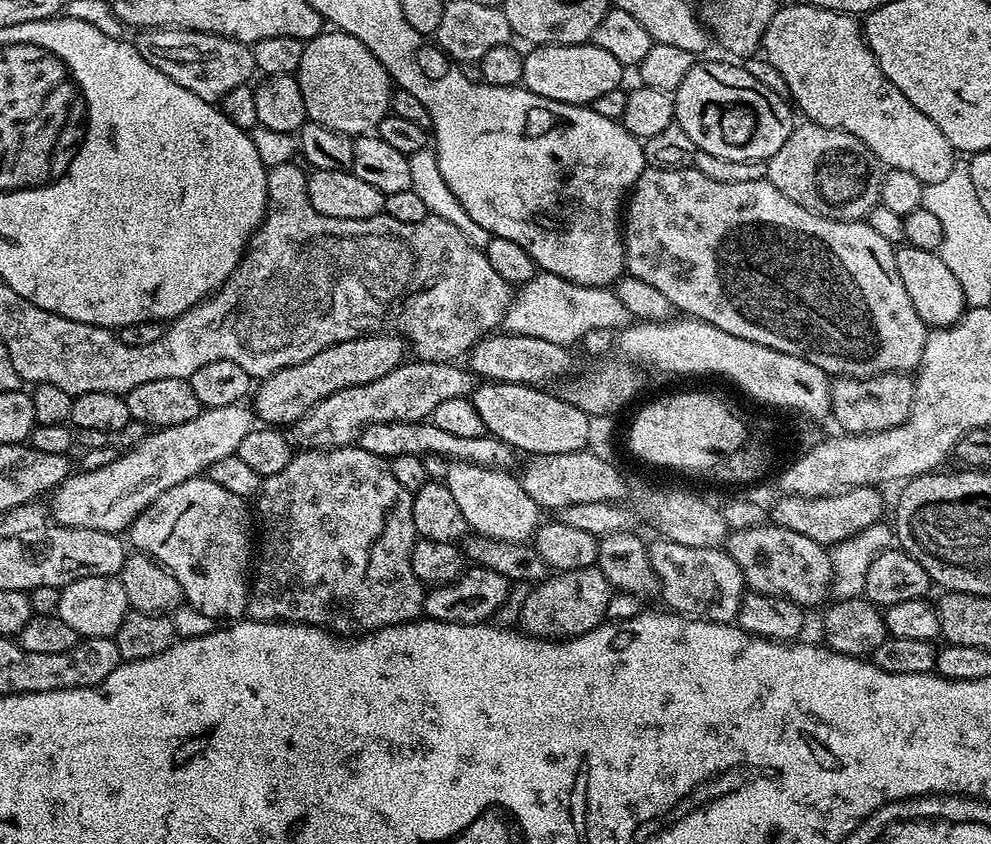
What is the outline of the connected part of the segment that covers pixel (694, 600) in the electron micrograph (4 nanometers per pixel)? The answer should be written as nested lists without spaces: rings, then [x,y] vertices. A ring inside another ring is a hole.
[[[659,538],[647,545],[648,561],[654,574],[660,579],[660,596],[671,611],[693,620],[709,620],[715,624],[731,624],[740,612],[740,599],[746,591],[744,572],[723,547],[699,548],[680,545],[671,538]]]

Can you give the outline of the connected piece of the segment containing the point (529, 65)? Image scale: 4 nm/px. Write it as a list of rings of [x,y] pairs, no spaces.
[[[594,43],[541,44],[524,52],[522,84],[529,92],[563,104],[591,105],[598,94],[621,87],[625,65]]]

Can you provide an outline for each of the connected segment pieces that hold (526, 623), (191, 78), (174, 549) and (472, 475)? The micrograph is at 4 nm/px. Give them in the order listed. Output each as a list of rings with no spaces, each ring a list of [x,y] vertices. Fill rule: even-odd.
[[[596,566],[565,572],[556,570],[529,588],[532,589],[529,590],[528,597],[520,604],[519,627],[527,635],[539,636],[541,640],[567,640],[605,623],[608,603],[614,595],[612,583]]]
[[[161,26],[159,28],[146,28],[135,33],[134,47],[136,53],[150,66],[154,66],[166,78],[178,82],[178,86],[186,86],[190,94],[198,94],[198,98],[219,102],[234,86],[242,86],[251,81],[251,76],[257,75],[256,63],[251,47],[244,44],[241,40],[231,40],[229,36],[215,36],[213,32],[195,32],[189,28],[169,28]]]
[[[203,475],[196,476],[193,480],[182,482],[170,490],[163,492],[153,504],[146,509],[142,515],[137,516],[136,521],[132,523],[131,528],[127,529],[126,536],[130,541],[131,547],[137,552],[142,552],[146,556],[151,556],[158,563],[163,564],[168,571],[174,574],[178,586],[184,591],[184,600],[187,607],[198,610],[206,614],[211,620],[217,622],[236,622],[241,619],[248,611],[248,594],[250,591],[250,560],[248,564],[248,555],[253,555],[254,544],[248,541],[248,512],[250,516],[249,505],[238,494],[230,494],[223,486],[218,486],[218,482],[205,478]]]
[[[452,462],[448,465],[446,483],[458,510],[462,510],[465,525],[473,533],[489,536],[495,540],[505,540],[511,544],[531,541],[542,523],[542,509],[539,504],[522,490],[519,479],[508,472],[500,472],[499,467],[484,468],[471,462]]]

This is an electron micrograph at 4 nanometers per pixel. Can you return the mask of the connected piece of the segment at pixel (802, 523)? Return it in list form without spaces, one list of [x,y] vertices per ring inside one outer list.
[[[861,486],[832,493],[831,496],[790,496],[781,495],[781,500],[770,504],[771,523],[777,524],[780,528],[794,530],[794,534],[806,534],[816,544],[831,546],[866,530],[870,526],[881,523],[880,515],[884,512],[884,500],[880,497],[881,489],[876,486]]]

